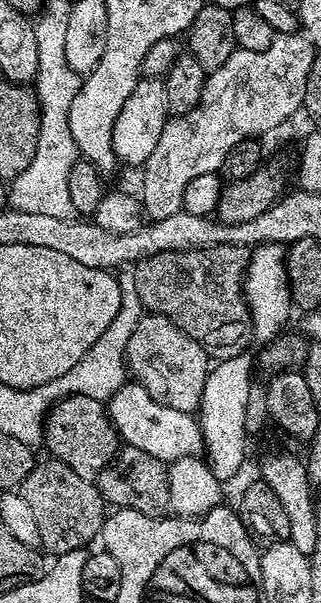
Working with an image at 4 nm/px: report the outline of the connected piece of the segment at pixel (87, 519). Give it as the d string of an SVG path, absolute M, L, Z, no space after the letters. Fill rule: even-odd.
M40 460L33 471L25 475L21 486L25 503L29 503L37 522L41 546L51 555L86 550L86 545L103 532L105 502L99 494L98 484L89 479L81 479L81 475L77 475L77 471L73 471L73 467L64 461L46 460Z

